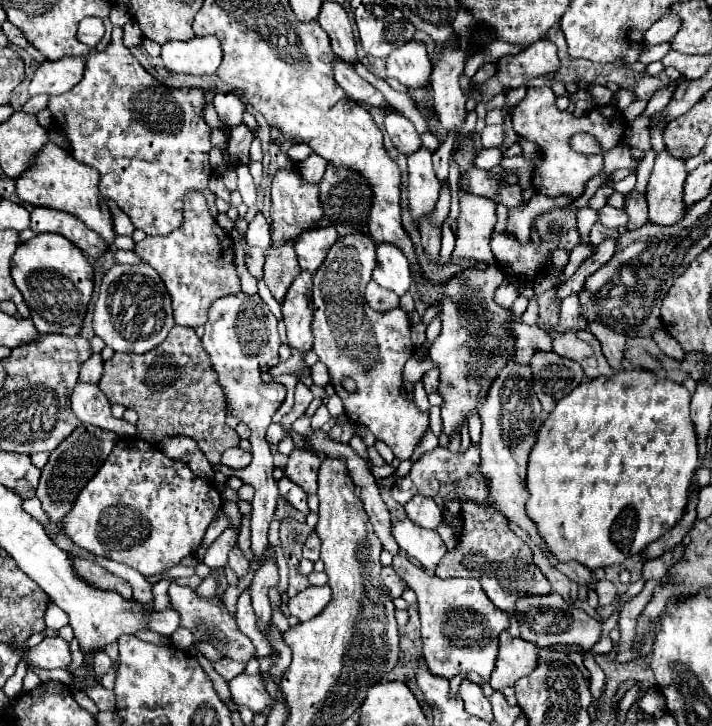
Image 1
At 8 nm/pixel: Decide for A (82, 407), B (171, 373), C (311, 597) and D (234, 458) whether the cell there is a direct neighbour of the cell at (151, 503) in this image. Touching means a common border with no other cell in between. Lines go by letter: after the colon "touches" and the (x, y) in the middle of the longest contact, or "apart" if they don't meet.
A: touches (127, 436)
B: touches (146, 440)
C: apart
D: apart

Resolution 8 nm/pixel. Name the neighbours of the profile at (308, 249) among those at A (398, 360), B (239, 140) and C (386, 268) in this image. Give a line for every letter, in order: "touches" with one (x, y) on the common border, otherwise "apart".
A: touches (326, 255)
B: apart
C: apart

